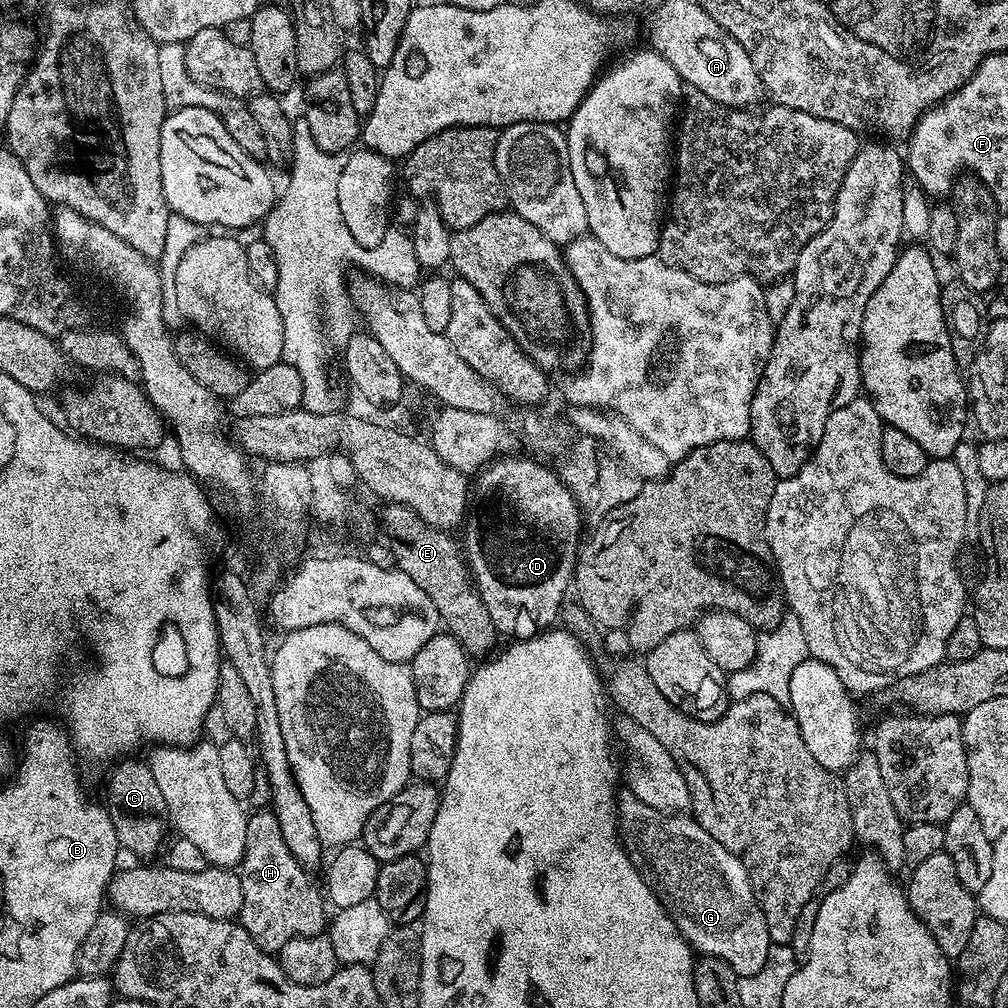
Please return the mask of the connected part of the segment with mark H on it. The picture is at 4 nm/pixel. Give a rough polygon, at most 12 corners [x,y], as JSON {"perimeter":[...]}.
{"perimeter":[[251,813],[238,923],[269,954],[325,931],[278,818]]}

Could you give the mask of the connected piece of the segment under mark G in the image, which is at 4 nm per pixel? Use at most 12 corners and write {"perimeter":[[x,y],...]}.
{"perimeter":[[629,790],[630,862],[697,953],[739,977],[773,942],[743,860]]}

